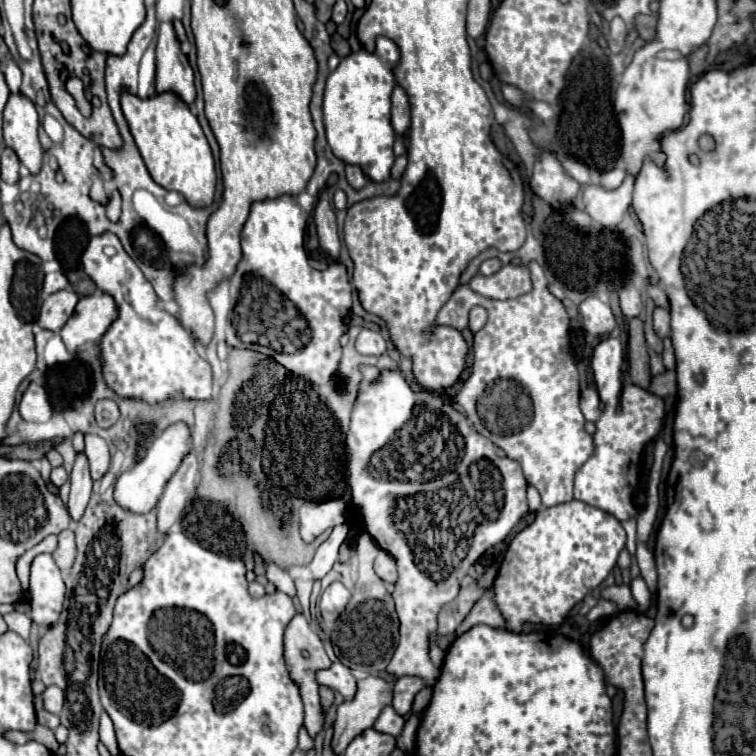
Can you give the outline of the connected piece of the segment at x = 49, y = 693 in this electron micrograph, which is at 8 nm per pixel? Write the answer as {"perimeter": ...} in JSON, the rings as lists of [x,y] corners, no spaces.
{"perimeter":[[[48,686],[42,694],[44,698],[44,708],[52,714],[60,714],[64,708],[64,690],[60,690],[58,686]]]}

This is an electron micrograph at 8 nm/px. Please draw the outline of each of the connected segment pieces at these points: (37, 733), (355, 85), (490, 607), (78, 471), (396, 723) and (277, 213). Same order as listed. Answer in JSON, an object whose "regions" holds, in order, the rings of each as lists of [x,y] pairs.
{"regions":[[[[38,724],[38,726],[34,728],[34,732],[32,732],[32,738],[34,738],[36,742],[42,742],[52,754],[58,752],[58,742],[56,742],[56,738],[54,738],[54,734],[52,734],[50,728]]],[[[380,36],[376,52],[358,50],[342,58],[324,88],[322,112],[328,146],[344,164],[362,166],[362,172],[372,182],[386,182],[396,158],[392,152],[396,134],[390,122],[390,94],[394,88],[392,68],[398,60],[400,52],[394,42]]],[[[492,588],[484,590],[480,600],[474,604],[474,608],[468,612],[464,622],[458,626],[456,636],[470,630],[474,624],[490,624],[494,628],[504,628],[504,618],[502,618],[502,614],[494,602],[494,590]]],[[[84,452],[76,454],[76,462],[70,472],[70,484],[72,484],[72,490],[68,500],[68,512],[70,512],[70,518],[76,522],[84,514],[92,494],[92,478],[88,470],[88,458]]],[[[386,706],[380,714],[380,718],[376,720],[374,728],[378,732],[386,732],[386,734],[392,734],[392,736],[400,736],[402,734],[402,728],[404,728],[405,720],[402,716],[396,714],[396,710],[392,706]]],[[[292,194],[252,202],[242,230],[242,260],[230,280],[234,310],[226,342],[232,348],[264,352],[292,374],[322,384],[340,364],[340,336],[348,330],[352,286],[340,262],[324,272],[310,268],[304,248],[306,218]]]]}

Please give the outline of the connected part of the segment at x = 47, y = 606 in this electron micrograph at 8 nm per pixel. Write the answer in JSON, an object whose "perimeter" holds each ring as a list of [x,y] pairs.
{"perimeter":[[[38,554],[30,568],[32,620],[44,628],[54,626],[62,612],[66,586],[52,554]]]}

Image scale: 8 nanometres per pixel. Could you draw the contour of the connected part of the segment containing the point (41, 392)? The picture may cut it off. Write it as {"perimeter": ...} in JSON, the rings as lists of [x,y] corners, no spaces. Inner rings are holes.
{"perimeter":[[[32,382],[28,386],[18,408],[20,408],[22,418],[28,422],[48,422],[52,418],[52,412],[54,412],[46,390],[42,386],[38,386],[36,382]]]}

